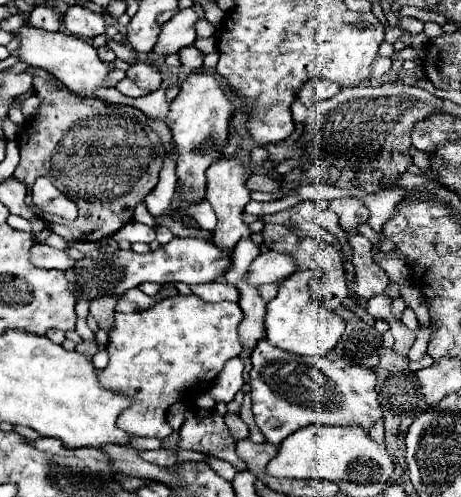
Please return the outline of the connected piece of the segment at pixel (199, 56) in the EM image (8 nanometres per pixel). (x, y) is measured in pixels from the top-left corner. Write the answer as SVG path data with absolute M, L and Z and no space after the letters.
M187 46L179 52L179 58L181 58L181 64L189 70L199 70L203 66L203 52L201 50L195 50L195 46Z

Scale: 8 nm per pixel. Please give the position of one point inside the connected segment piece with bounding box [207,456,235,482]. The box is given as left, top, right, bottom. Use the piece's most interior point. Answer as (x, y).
(224, 469)

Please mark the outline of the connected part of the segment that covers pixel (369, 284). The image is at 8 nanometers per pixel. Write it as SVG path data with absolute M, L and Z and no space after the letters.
M351 236L349 244L353 248L353 268L355 268L355 294L361 298L373 298L375 294L383 294L389 278L385 274L385 270L371 260L371 242L363 236Z

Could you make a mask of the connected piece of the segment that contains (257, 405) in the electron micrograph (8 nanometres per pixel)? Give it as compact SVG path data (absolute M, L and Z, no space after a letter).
M261 340L251 354L251 362L253 370L249 384L253 388L255 422L267 442L275 446L309 424L357 424L369 430L383 416L375 392L375 372L347 364L343 358L335 356L335 352L323 358L305 356L297 364L291 364L291 352L275 350L267 340Z

